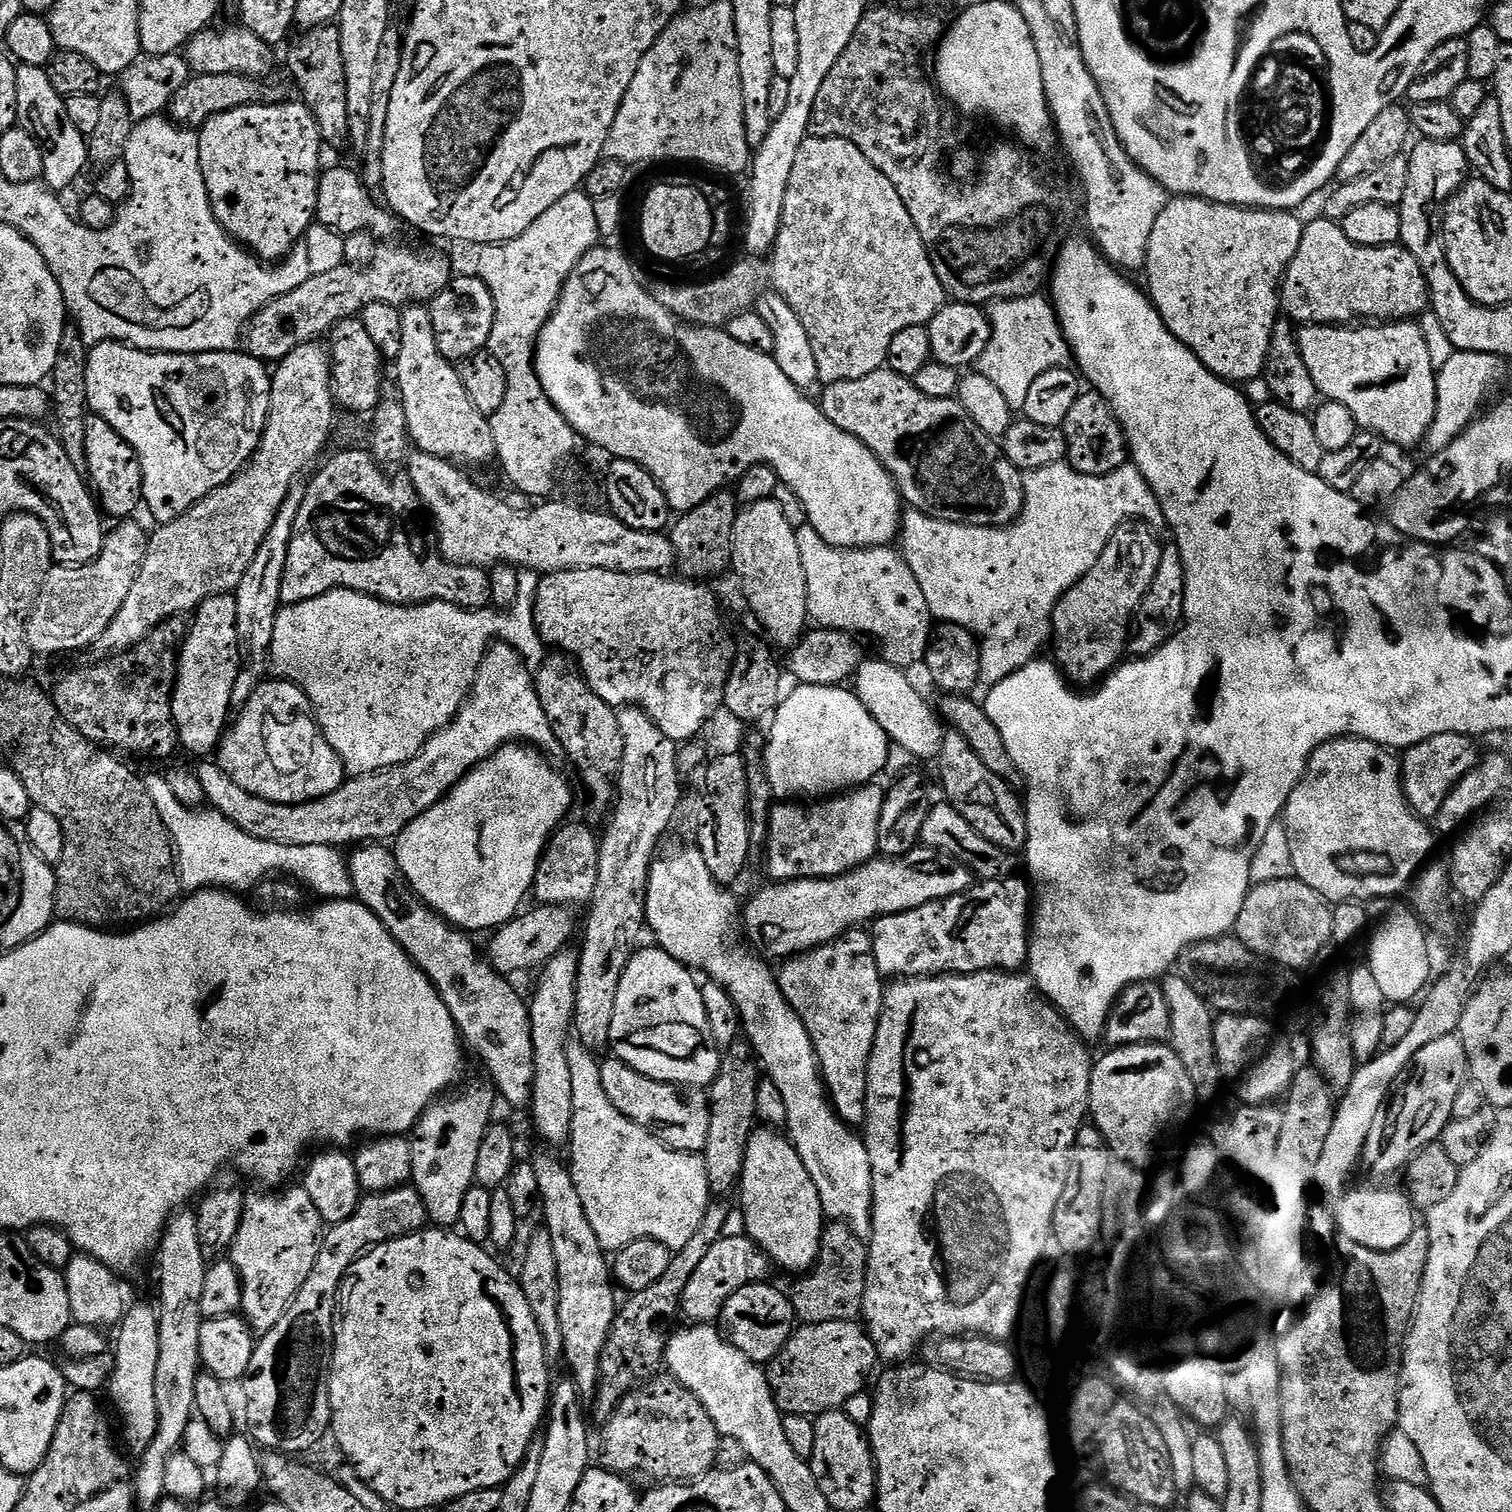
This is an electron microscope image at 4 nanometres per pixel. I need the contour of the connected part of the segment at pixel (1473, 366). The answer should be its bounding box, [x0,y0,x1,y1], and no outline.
[1422,351,1506,454]

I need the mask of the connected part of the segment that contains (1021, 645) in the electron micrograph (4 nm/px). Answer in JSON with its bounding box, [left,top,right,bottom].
[898,462,1152,686]

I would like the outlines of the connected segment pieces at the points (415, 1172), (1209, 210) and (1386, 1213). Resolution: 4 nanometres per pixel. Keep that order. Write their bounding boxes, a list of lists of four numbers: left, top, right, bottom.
[[410,1083,498,1230],[1147,196,1304,382],[1338,1188,1418,1252]]

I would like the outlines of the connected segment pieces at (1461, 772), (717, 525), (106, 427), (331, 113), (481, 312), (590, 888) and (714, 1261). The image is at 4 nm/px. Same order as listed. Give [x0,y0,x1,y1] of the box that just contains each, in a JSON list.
[[1402,734,1481,818],[670,490,737,582],[86,415,144,522],[287,22,350,148],[430,274,494,362],[532,823,600,906],[680,1234,769,1325]]

